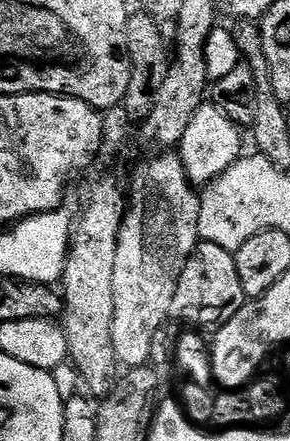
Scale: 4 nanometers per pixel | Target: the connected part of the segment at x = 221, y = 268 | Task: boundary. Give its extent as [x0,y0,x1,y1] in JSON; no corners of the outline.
[169,241,246,329]

